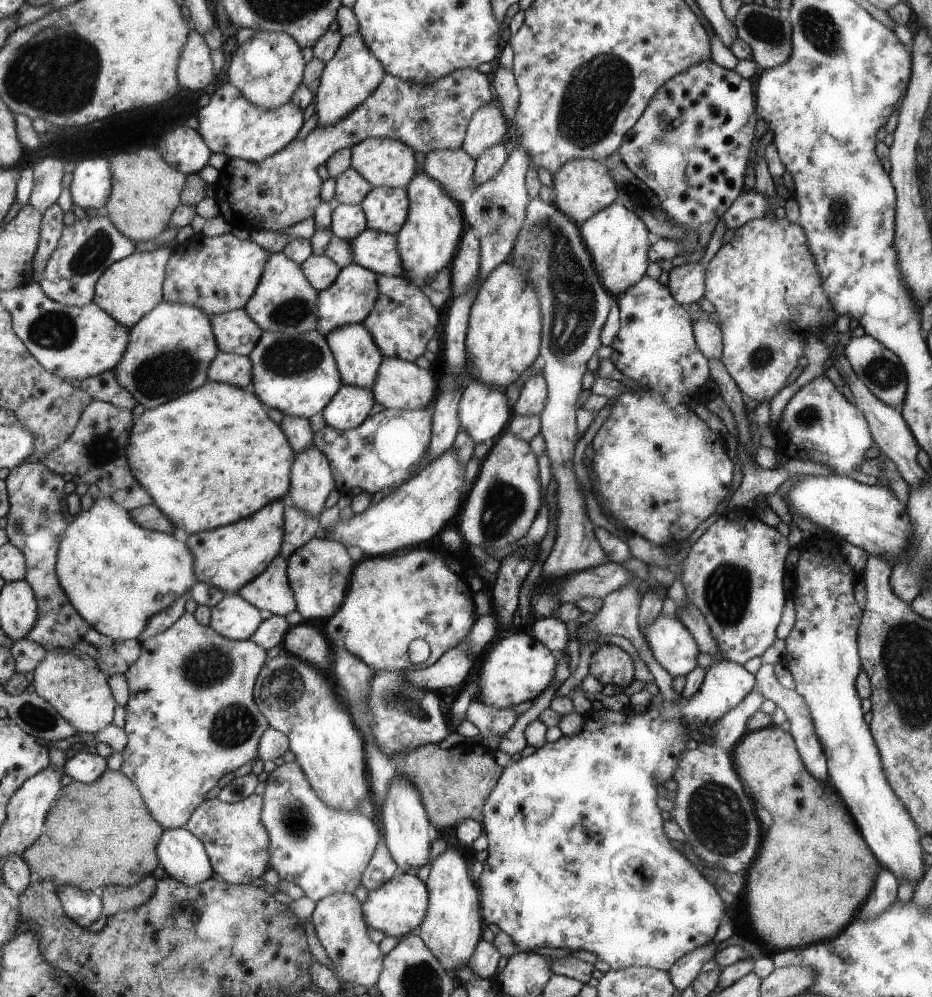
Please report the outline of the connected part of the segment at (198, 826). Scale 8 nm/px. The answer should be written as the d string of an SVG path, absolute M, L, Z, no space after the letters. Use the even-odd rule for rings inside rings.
M253 793L237 803L205 800L182 827L203 844L214 877L231 885L249 885L269 868L269 837L262 826L261 809L262 797Z

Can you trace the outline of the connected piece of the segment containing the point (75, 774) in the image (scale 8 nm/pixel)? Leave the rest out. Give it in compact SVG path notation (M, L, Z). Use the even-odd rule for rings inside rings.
M77 749L77 754L66 761L64 766L67 775L84 784L96 782L108 769L108 758L80 749Z

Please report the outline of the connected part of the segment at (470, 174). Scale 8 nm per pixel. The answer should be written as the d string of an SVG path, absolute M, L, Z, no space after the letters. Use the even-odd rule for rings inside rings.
M462 148L432 151L423 163L426 176L451 190L473 190L476 160Z

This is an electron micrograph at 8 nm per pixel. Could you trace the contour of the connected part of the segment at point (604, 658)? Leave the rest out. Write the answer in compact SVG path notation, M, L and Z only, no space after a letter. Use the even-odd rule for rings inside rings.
M602 644L590 657L588 674L602 686L611 684L620 688L621 692L632 691L633 660L616 645Z

